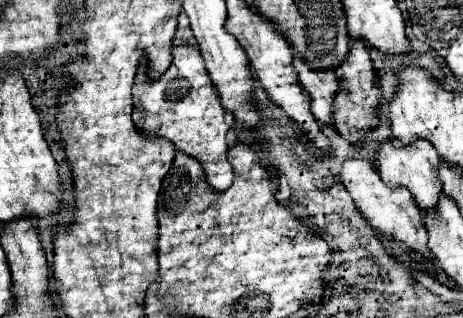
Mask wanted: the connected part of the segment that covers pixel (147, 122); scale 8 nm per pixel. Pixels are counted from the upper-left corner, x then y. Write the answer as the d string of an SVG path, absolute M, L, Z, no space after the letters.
M174 46L172 64L168 72L152 82L146 74L146 64L142 62L134 82L134 126L146 136L166 138L176 150L196 158L204 172L208 184L216 192L224 192L232 184L232 166L226 160L226 132L230 124L226 120L226 110L222 108L216 88L206 72L202 54L194 46Z

